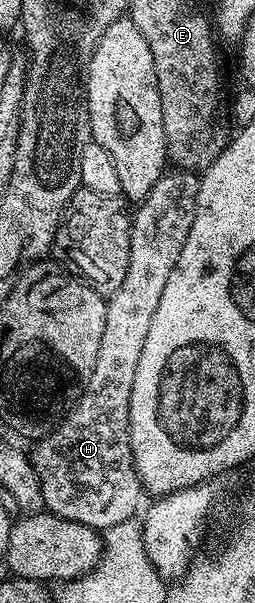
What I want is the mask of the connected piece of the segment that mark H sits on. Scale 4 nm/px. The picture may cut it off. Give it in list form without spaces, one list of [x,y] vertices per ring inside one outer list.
[[[177,167],[171,168],[169,171],[162,174],[160,179],[156,179],[156,187],[152,187],[152,191],[148,191],[148,195],[144,198],[143,201],[137,206],[138,210],[133,210],[132,216],[130,218],[130,254],[128,255],[128,275],[124,275],[124,283],[120,283],[120,287],[115,293],[109,294],[107,303],[106,303],[106,318],[104,319],[104,335],[100,338],[100,355],[96,355],[96,367],[92,367],[92,375],[88,379],[88,383],[83,387],[82,393],[78,397],[78,402],[70,408],[69,413],[54,426],[54,429],[48,436],[35,440],[33,442],[34,450],[29,450],[28,456],[32,467],[36,471],[36,479],[40,479],[40,491],[44,491],[44,503],[46,504],[46,509],[49,512],[56,514],[58,517],[63,517],[64,519],[72,519],[76,523],[84,523],[85,525],[91,525],[93,529],[99,531],[104,531],[108,527],[112,527],[116,523],[124,523],[125,521],[131,520],[135,516],[134,513],[140,506],[143,504],[142,497],[144,498],[144,490],[142,487],[142,480],[138,478],[138,472],[134,466],[134,460],[132,459],[132,447],[130,446],[130,432],[128,431],[128,403],[132,399],[132,379],[136,379],[136,363],[140,363],[140,351],[144,351],[144,339],[148,339],[148,326],[152,323],[152,315],[156,315],[156,306],[160,304],[160,295],[164,292],[164,283],[168,283],[168,275],[172,275],[172,267],[176,267],[176,259],[180,259],[180,251],[184,251],[184,243],[188,239],[188,231],[192,227],[192,219],[196,215],[196,195],[198,194],[198,183],[200,177],[197,172],[191,171],[189,169],[179,169]]]

